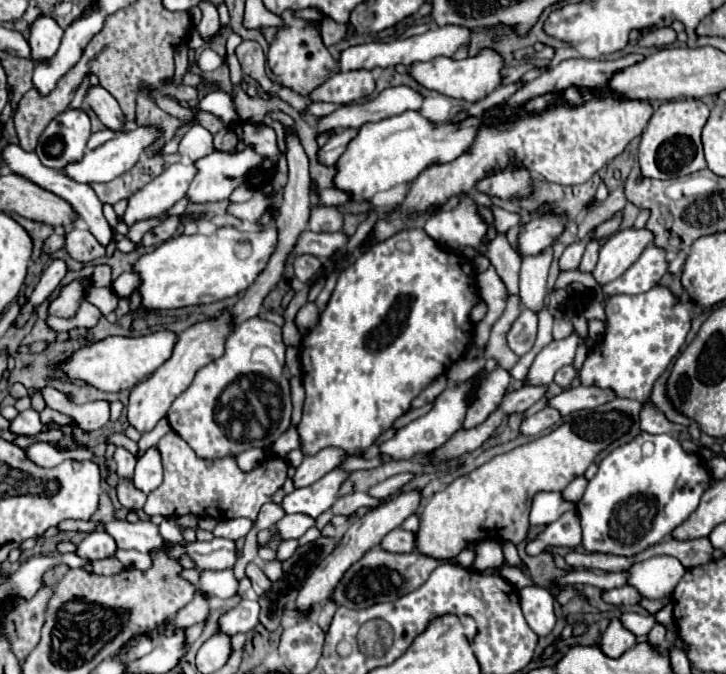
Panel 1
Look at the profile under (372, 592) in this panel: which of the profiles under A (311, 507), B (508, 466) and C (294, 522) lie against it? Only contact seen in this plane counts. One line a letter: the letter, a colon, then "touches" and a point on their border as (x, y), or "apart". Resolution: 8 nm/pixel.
A: apart
B: touches (430, 556)
C: apart

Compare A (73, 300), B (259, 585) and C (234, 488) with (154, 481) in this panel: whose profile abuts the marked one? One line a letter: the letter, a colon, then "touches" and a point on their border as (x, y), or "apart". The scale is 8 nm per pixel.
A: apart
B: apart
C: touches (162, 469)

